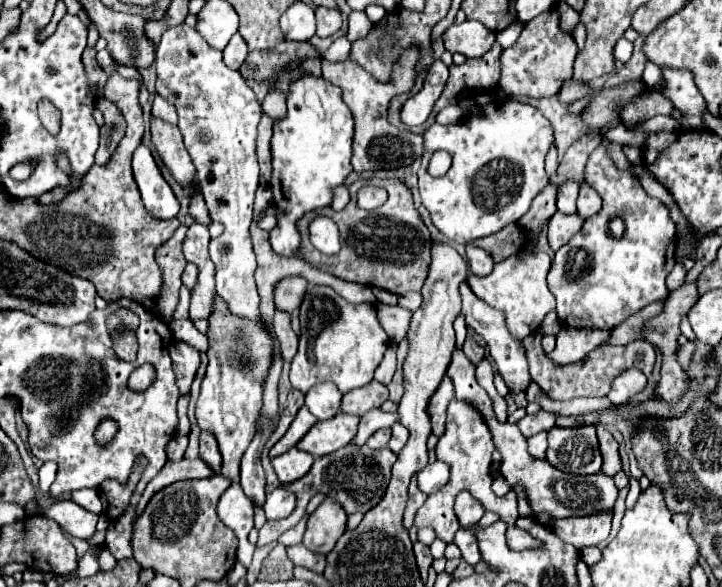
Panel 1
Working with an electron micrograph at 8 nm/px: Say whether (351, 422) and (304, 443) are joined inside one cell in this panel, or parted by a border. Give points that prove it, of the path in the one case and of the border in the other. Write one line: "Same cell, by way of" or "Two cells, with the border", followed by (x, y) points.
Same cell, by way of (328, 430)

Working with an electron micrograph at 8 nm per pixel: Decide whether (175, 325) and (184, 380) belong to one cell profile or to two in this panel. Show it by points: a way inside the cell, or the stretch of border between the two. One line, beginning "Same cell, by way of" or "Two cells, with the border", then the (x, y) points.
Two cells, with the border (172, 339), (181, 340), (181, 342), (190, 344), (191, 346), (194, 346), (194, 349), (200, 351)

